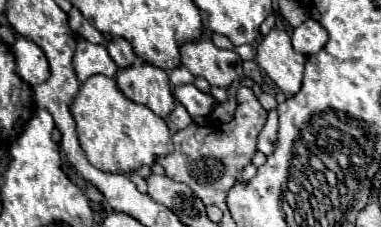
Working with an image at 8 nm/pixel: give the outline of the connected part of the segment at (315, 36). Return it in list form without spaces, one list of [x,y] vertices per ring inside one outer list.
[[[307,19],[305,23],[301,23],[299,27],[293,29],[291,35],[293,47],[303,55],[317,53],[325,45],[325,39],[327,39],[327,31],[315,19]]]

